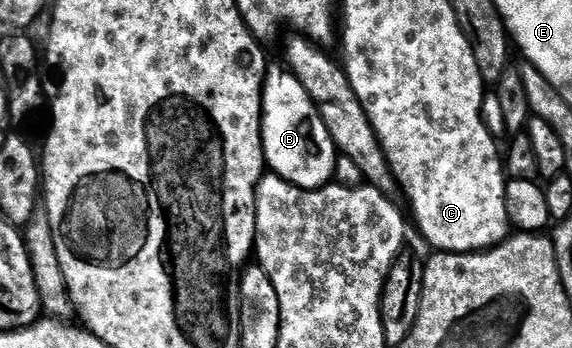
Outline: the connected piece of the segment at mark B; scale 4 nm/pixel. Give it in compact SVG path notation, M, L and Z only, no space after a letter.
M268 65L267 79L263 82L263 155L270 173L300 186L303 190L317 190L326 186L335 177L335 159L337 151L335 142L329 136L329 128L325 128L325 120L321 120L315 102L305 92L301 80L287 69L286 65Z

